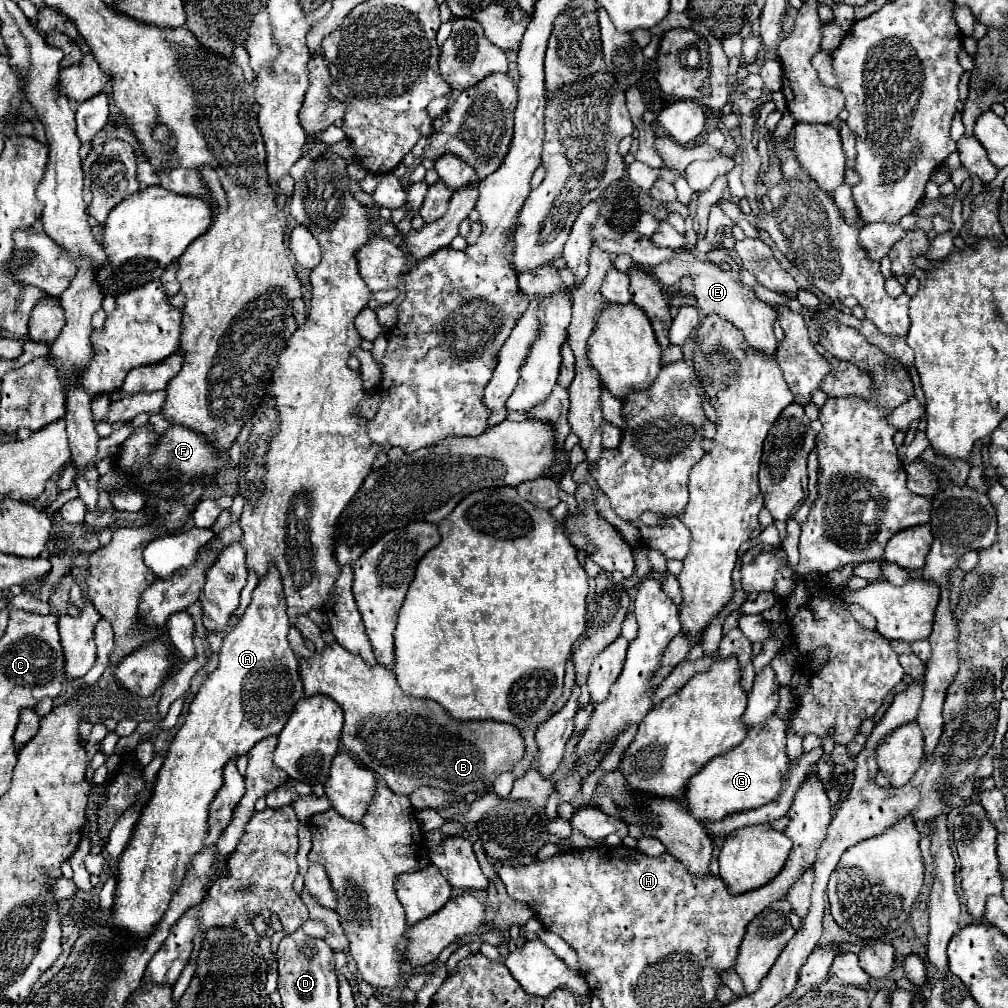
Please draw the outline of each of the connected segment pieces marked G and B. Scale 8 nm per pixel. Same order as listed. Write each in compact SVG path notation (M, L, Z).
M777 713L769 715L765 727L753 727L747 739L741 741L733 751L711 759L685 789L687 811L699 821L721 821L727 815L757 809L777 799L785 773L789 769L789 757L785 751L785 729L787 723Z
M337 641L325 643L325 647L309 659L299 659L299 673L303 679L305 695L329 695L341 705L345 713L343 739L341 739L345 749L353 757L357 757L363 767L377 773L395 793L409 795L421 785L437 787L441 791L459 797L467 793L485 791L493 787L495 779L501 773L513 771L513 765L517 765L525 755L523 737L513 725L497 721L457 721L449 717L443 711L443 707L437 705L433 699L403 695L397 677L389 667L385 665L367 667L367 663L361 657L349 653Z

